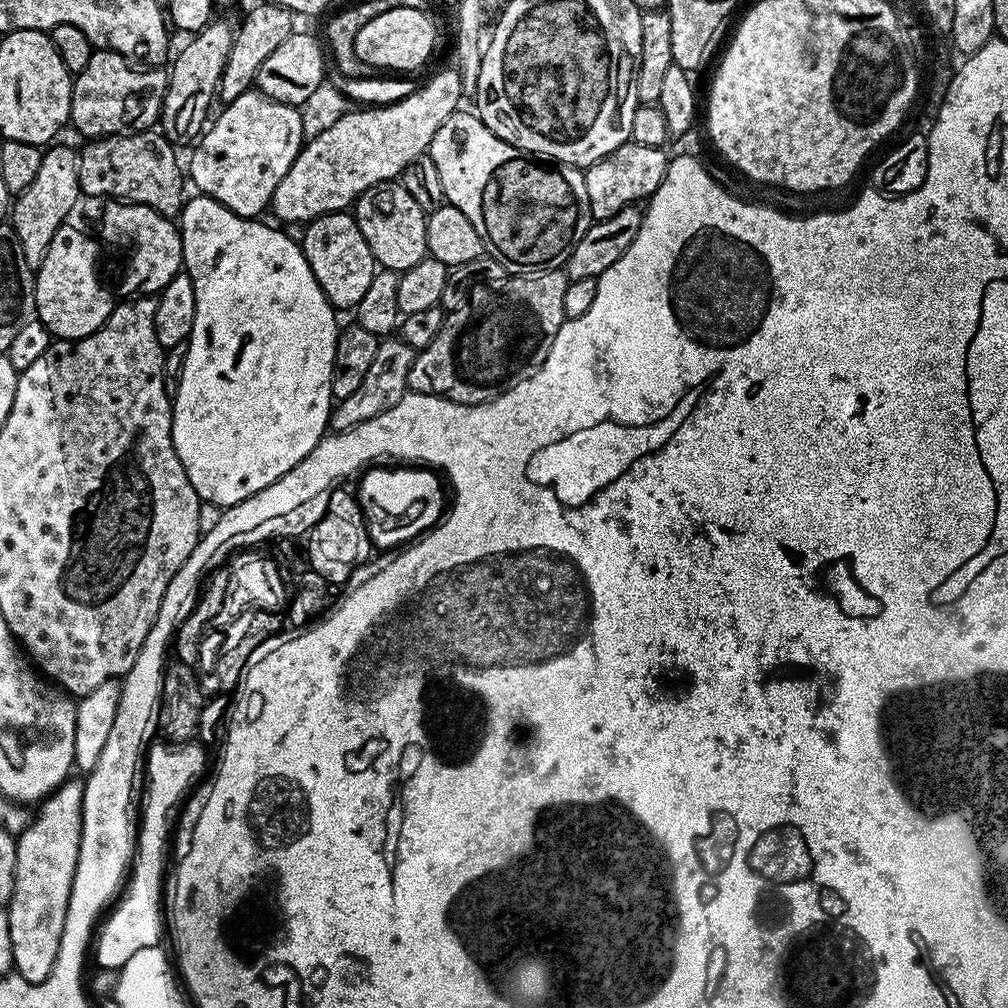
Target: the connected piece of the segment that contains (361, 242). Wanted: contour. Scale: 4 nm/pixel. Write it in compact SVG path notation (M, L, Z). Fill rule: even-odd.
M351 211L331 212L311 221L305 230L302 243L306 262L310 262L310 270L318 282L318 286L326 294L326 298L337 310L355 309L358 302L366 295L370 281L378 271L378 265L366 238L362 238L362 230L358 230L358 222Z

